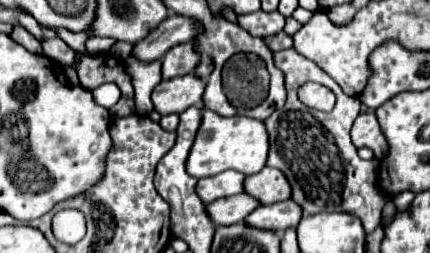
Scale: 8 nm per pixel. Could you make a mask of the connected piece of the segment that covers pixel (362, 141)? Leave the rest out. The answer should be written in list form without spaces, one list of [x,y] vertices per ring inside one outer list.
[[[360,114],[354,120],[352,142],[356,148],[370,148],[378,160],[382,160],[388,152],[386,138],[384,138],[374,114]]]

